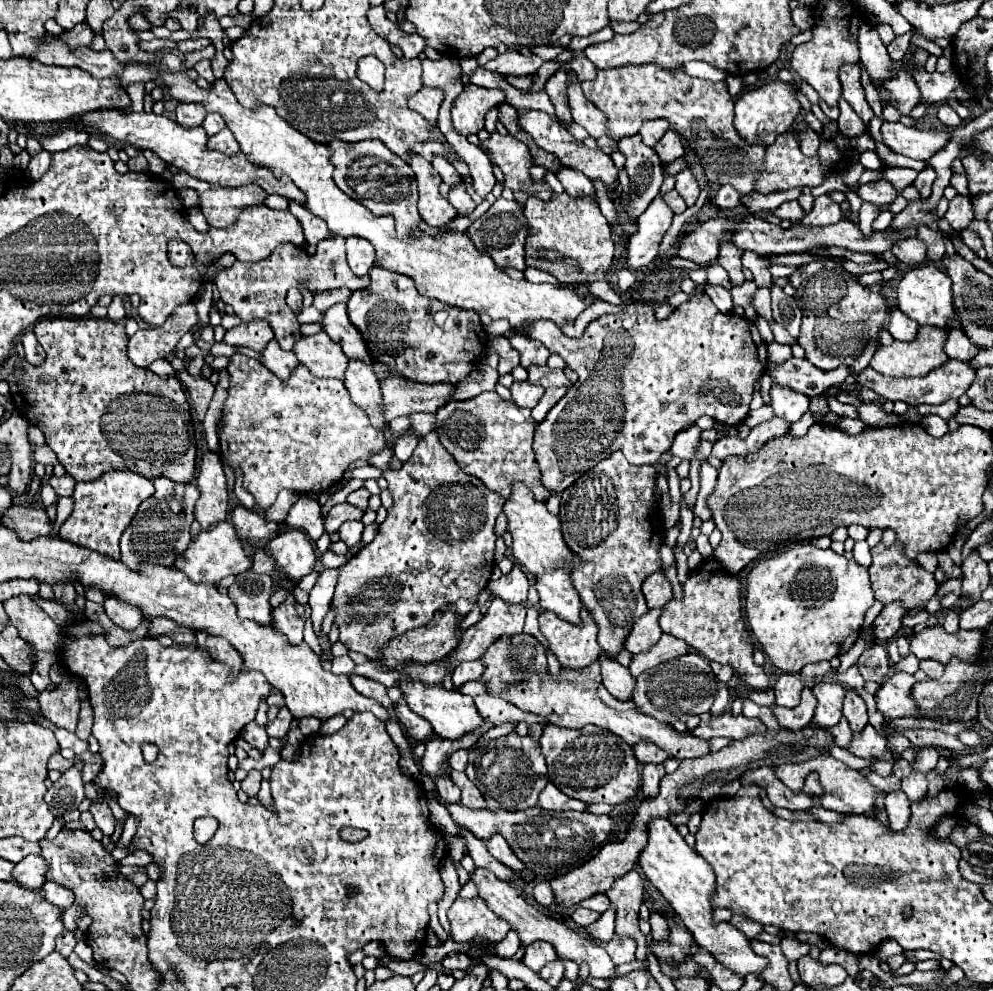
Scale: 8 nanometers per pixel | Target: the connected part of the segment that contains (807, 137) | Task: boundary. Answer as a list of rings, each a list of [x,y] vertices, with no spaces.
[[[793,124],[795,130],[799,130],[799,138],[801,138],[801,152],[805,152],[805,156],[817,156],[819,150],[819,136],[807,126],[801,128],[797,124]]]

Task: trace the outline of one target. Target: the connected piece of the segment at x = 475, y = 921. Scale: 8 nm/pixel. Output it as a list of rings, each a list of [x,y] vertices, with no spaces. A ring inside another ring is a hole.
[[[457,898],[451,904],[447,916],[451,922],[451,938],[459,944],[473,944],[473,948],[469,948],[467,952],[473,960],[479,960],[481,954],[495,954],[495,944],[501,942],[509,930],[509,924],[499,916],[493,916],[493,912],[485,906],[481,898]],[[477,936],[485,938],[487,946],[477,944]]]

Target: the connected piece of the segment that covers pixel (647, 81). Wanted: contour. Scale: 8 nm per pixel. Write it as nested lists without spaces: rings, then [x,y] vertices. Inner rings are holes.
[[[643,64],[629,66],[629,72],[623,68],[599,70],[591,88],[583,90],[583,94],[607,114],[611,138],[633,136],[645,120],[667,118],[671,130],[677,130],[701,160],[709,182],[719,186],[731,184],[741,196],[755,190],[753,180],[757,180],[761,164],[765,164],[765,148],[761,148],[761,144],[745,144],[745,140],[737,136],[733,128],[733,98],[725,82],[685,76],[681,68],[665,70],[657,68],[657,64]]]

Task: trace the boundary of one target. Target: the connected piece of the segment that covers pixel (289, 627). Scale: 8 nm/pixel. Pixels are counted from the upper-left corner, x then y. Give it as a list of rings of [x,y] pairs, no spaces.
[[[289,596],[283,604],[279,604],[273,610],[273,628],[283,636],[287,636],[289,644],[301,644],[303,624],[305,624],[303,614],[305,614],[305,608],[293,596]]]

